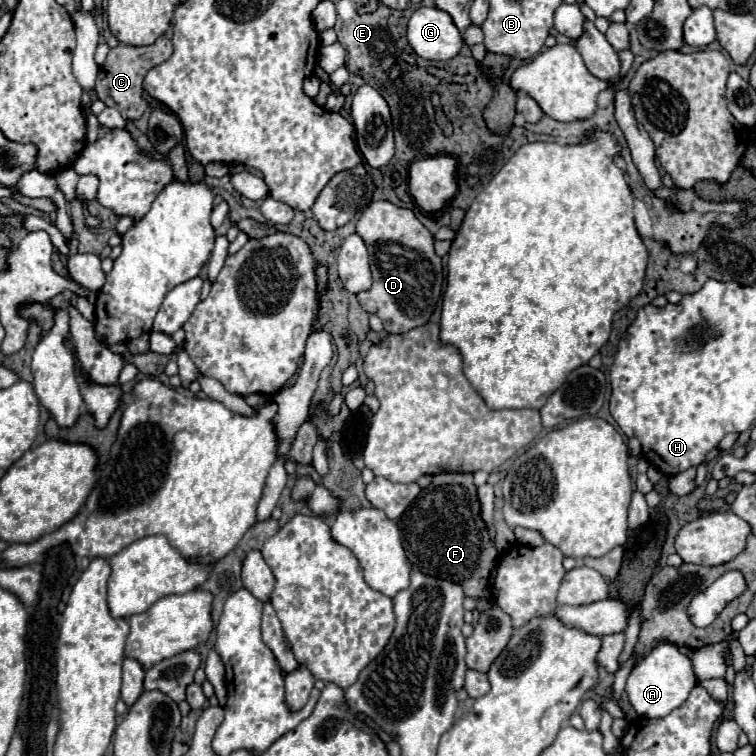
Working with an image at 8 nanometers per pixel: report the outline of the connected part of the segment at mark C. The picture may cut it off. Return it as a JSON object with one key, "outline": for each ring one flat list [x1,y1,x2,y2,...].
{"outline":[[160,36,152,46,126,46,126,44,118,44,116,48,112,48,108,52,108,58,100,70,100,78,96,82,96,92,98,98,106,104,116,108,126,120,138,120,146,108,148,102,144,100,144,90,142,90,142,80,146,76,146,72,162,62,166,62,172,56,172,42,164,36]]}

